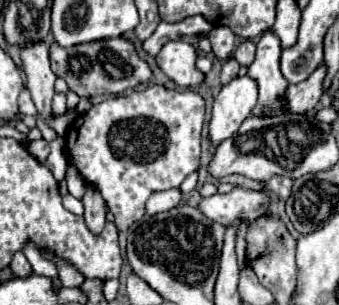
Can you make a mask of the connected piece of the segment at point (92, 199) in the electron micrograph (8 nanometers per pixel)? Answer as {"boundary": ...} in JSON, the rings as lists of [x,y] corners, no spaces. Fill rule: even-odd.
{"boundary":[[[88,186],[86,194],[82,198],[82,204],[84,204],[84,220],[86,220],[86,226],[94,234],[100,234],[104,230],[106,210],[108,210],[108,204],[104,202],[100,190],[94,188],[94,186]]]}

